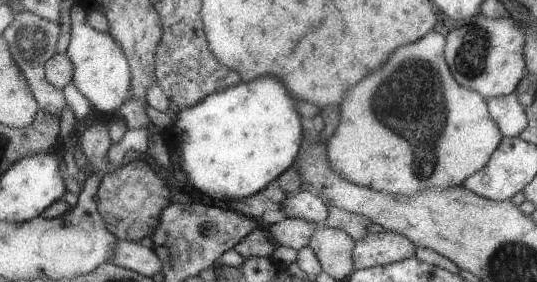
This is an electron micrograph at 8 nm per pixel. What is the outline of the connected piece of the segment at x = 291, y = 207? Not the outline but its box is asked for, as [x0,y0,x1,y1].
[281,190,329,224]

